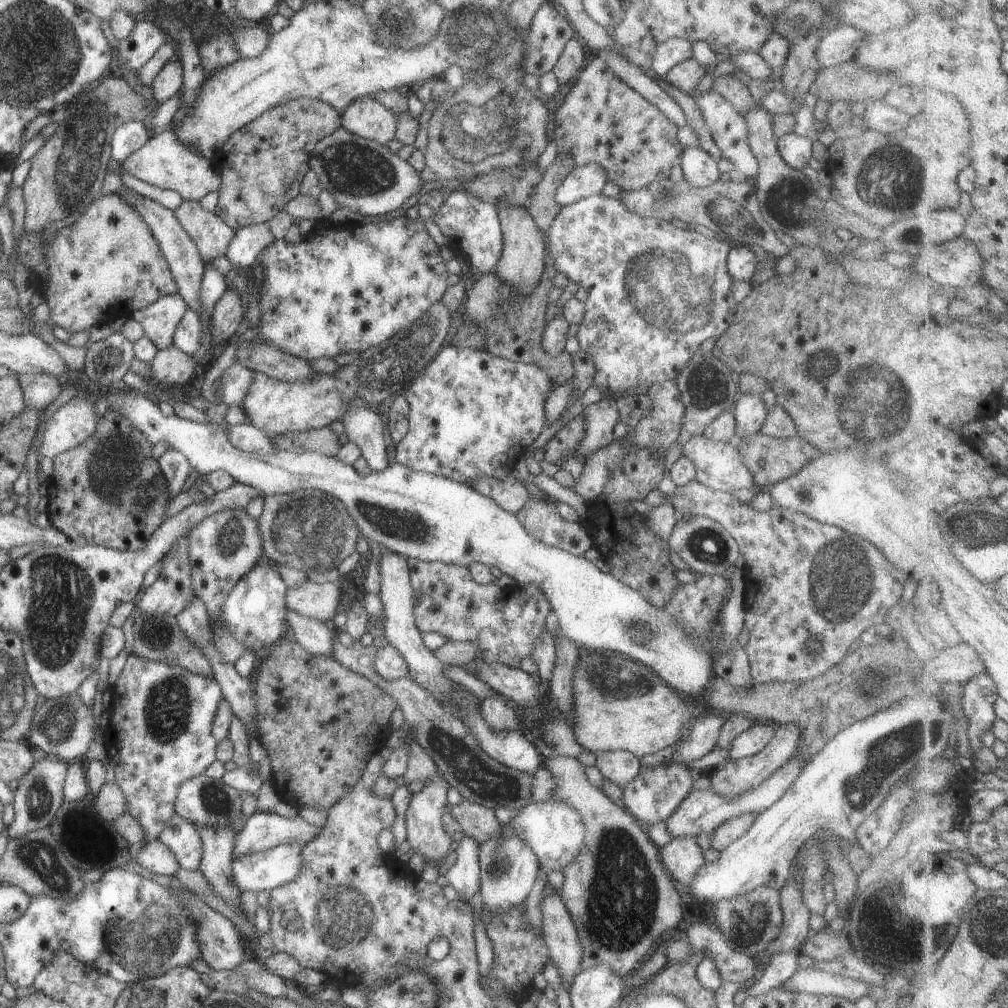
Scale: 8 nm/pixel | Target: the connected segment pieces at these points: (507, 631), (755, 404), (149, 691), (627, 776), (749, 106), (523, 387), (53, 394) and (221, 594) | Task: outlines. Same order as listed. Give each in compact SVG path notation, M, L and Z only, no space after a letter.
M405 558L408 578L413 598L413 619L417 631L441 634L448 641L462 641L473 644L477 658L481 662L495 660L496 664L519 668L521 660L530 657L536 638L546 631L545 618L550 612L550 605L544 593L536 583L525 586L515 584L499 588L492 582L476 584L466 567L441 563L440 561L421 561Z
M752 393L739 394L739 398L731 409L735 433L733 443L757 433L760 426L763 425L767 410L760 397Z
M131 654L127 657L123 669L119 674L116 682L110 688L112 702L108 713L105 715L105 722L103 724L104 748L106 750L107 761L113 766L115 772L114 782L119 786L121 793L127 800L127 813L133 816L134 820L144 829L144 842L141 847L150 841L153 841L161 832L162 826L167 820L170 820L174 814L174 797L181 782L189 779L191 776L199 775L211 765L211 762L216 760L216 741L213 739L211 733L211 726L218 710L218 705L221 703L222 695L218 683L211 679L204 678L202 675L189 673L186 669L178 665L167 665L163 661L147 661L143 660L137 655Z
M606 751L596 754L595 767L603 779L623 789L641 770L639 760L624 751Z
M733 74L717 77L713 80L710 90L718 93L738 113L738 116L743 118L749 112L756 110L758 105L758 102L750 96L746 86Z
M447 344L441 347L434 355L434 358L423 368L423 374L413 380L413 384L407 388L404 394L408 405L407 430L401 441L396 444L395 460L401 467L406 467L411 471L424 471L445 479L469 485L472 479L480 477L490 477L497 481L503 481L509 477L513 466L521 456L526 452L530 444L545 429L545 410L543 406L545 400L554 388L553 382L549 379L548 373L544 369L538 368L535 364L519 363L518 361L509 361L499 359L498 357L488 356L484 351L476 350L472 347L456 347L453 344Z
M47 374L16 375L19 386L23 390L24 407L43 412L60 393L62 381Z
M229 508L207 516L201 520L187 535L187 566L190 572L190 586L192 592L203 602L211 623L214 621L218 609L223 605L225 598L233 586L250 572L262 554L262 543L258 530L258 523L241 508Z

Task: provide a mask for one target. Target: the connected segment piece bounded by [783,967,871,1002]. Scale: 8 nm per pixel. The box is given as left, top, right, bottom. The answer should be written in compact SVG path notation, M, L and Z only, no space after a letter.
M812 967L804 970L798 968L783 984L789 991L813 995L832 995L848 999L851 1002L866 996L871 986L861 980L855 980L855 978L821 972Z

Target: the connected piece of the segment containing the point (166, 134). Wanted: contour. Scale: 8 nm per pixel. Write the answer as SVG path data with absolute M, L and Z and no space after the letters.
M169 128L149 136L148 140L138 147L120 164L124 173L160 190L177 192L185 201L197 201L209 192L216 192L220 186L220 175L212 170L211 161L201 155L195 155L183 145Z

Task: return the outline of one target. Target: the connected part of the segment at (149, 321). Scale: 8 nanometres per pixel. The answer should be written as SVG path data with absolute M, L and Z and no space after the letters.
M174 293L161 296L146 308L131 312L128 318L141 326L144 338L149 340L153 347L157 350L165 349L172 344L175 326L186 308L185 302Z

